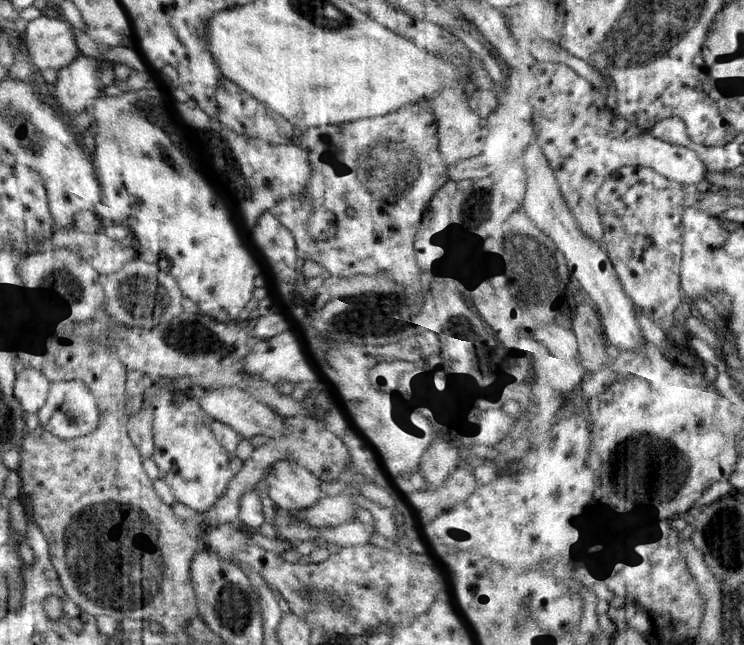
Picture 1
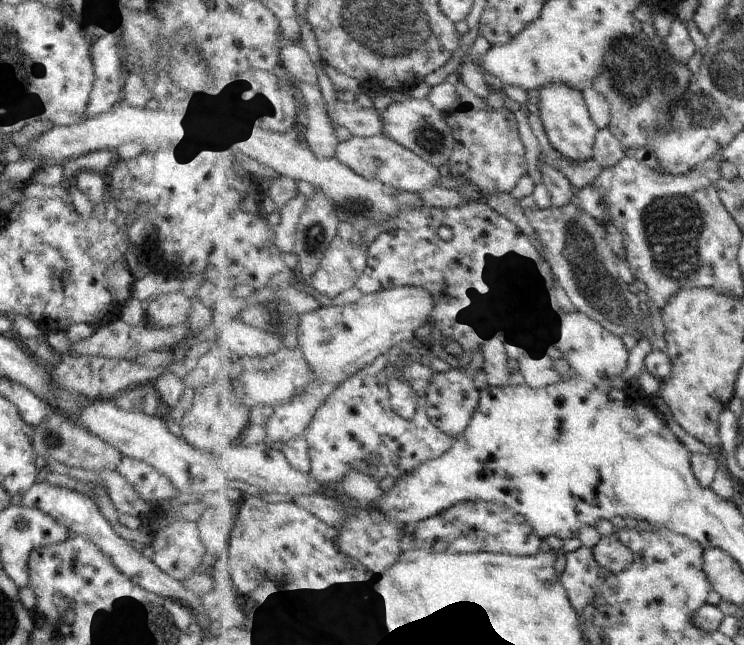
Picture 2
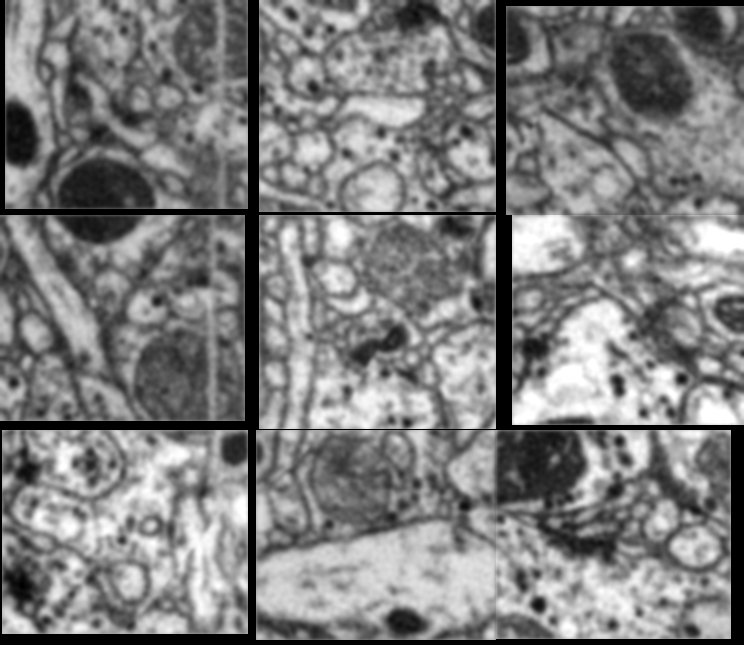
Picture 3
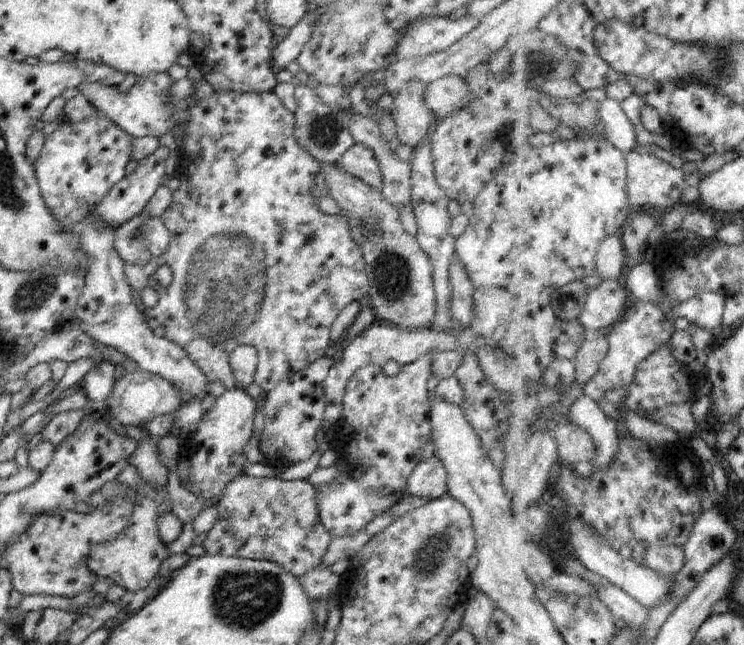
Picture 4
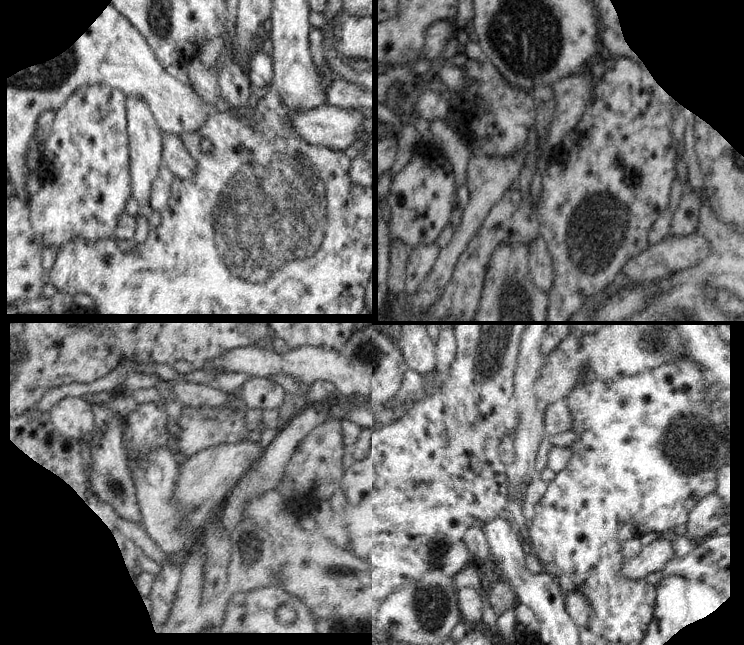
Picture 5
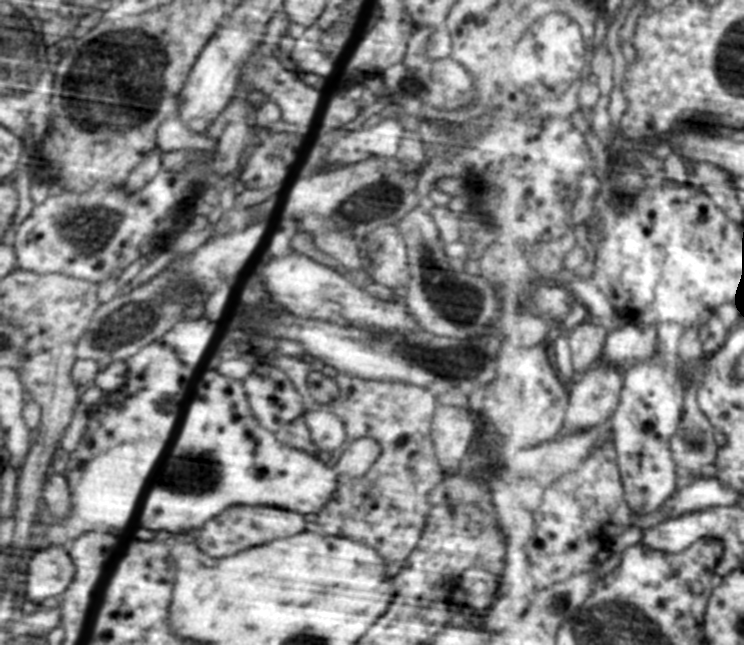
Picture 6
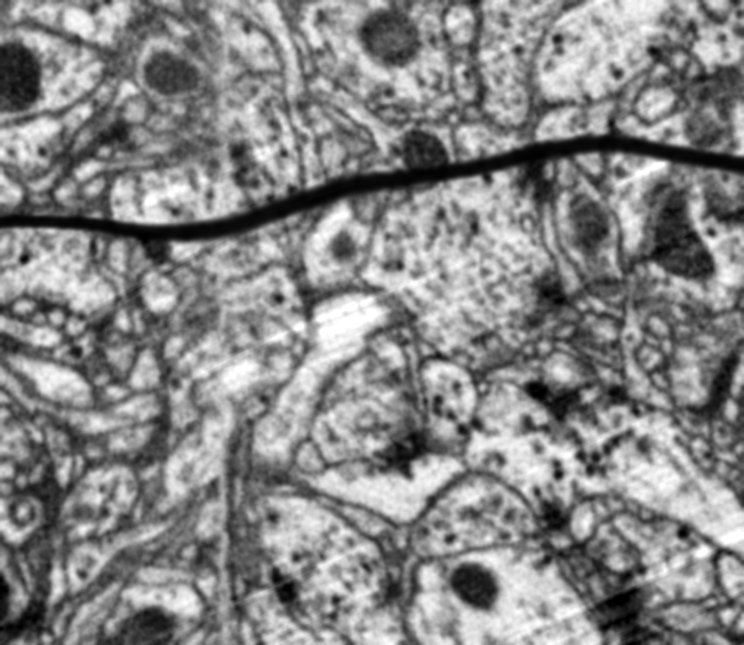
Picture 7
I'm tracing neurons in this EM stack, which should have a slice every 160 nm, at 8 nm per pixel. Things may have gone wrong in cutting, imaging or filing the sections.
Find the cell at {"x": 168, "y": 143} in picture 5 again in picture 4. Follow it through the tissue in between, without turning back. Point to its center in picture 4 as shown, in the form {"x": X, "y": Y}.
{"x": 139, "y": 240}

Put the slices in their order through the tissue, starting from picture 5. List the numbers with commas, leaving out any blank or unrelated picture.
5, 4, 7, 2, 6, 1, 3

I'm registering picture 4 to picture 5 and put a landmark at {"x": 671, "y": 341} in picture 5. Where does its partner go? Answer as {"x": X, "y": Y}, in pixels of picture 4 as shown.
{"x": 561, "y": 580}

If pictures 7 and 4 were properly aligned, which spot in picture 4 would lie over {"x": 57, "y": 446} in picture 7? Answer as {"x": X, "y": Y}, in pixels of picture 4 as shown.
{"x": 685, "y": 456}

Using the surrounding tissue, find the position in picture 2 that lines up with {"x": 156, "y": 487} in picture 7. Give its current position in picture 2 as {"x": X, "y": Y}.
{"x": 157, "y": 497}

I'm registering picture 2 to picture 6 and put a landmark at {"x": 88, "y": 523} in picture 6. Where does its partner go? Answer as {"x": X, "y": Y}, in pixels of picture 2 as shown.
{"x": 672, "y": 516}

